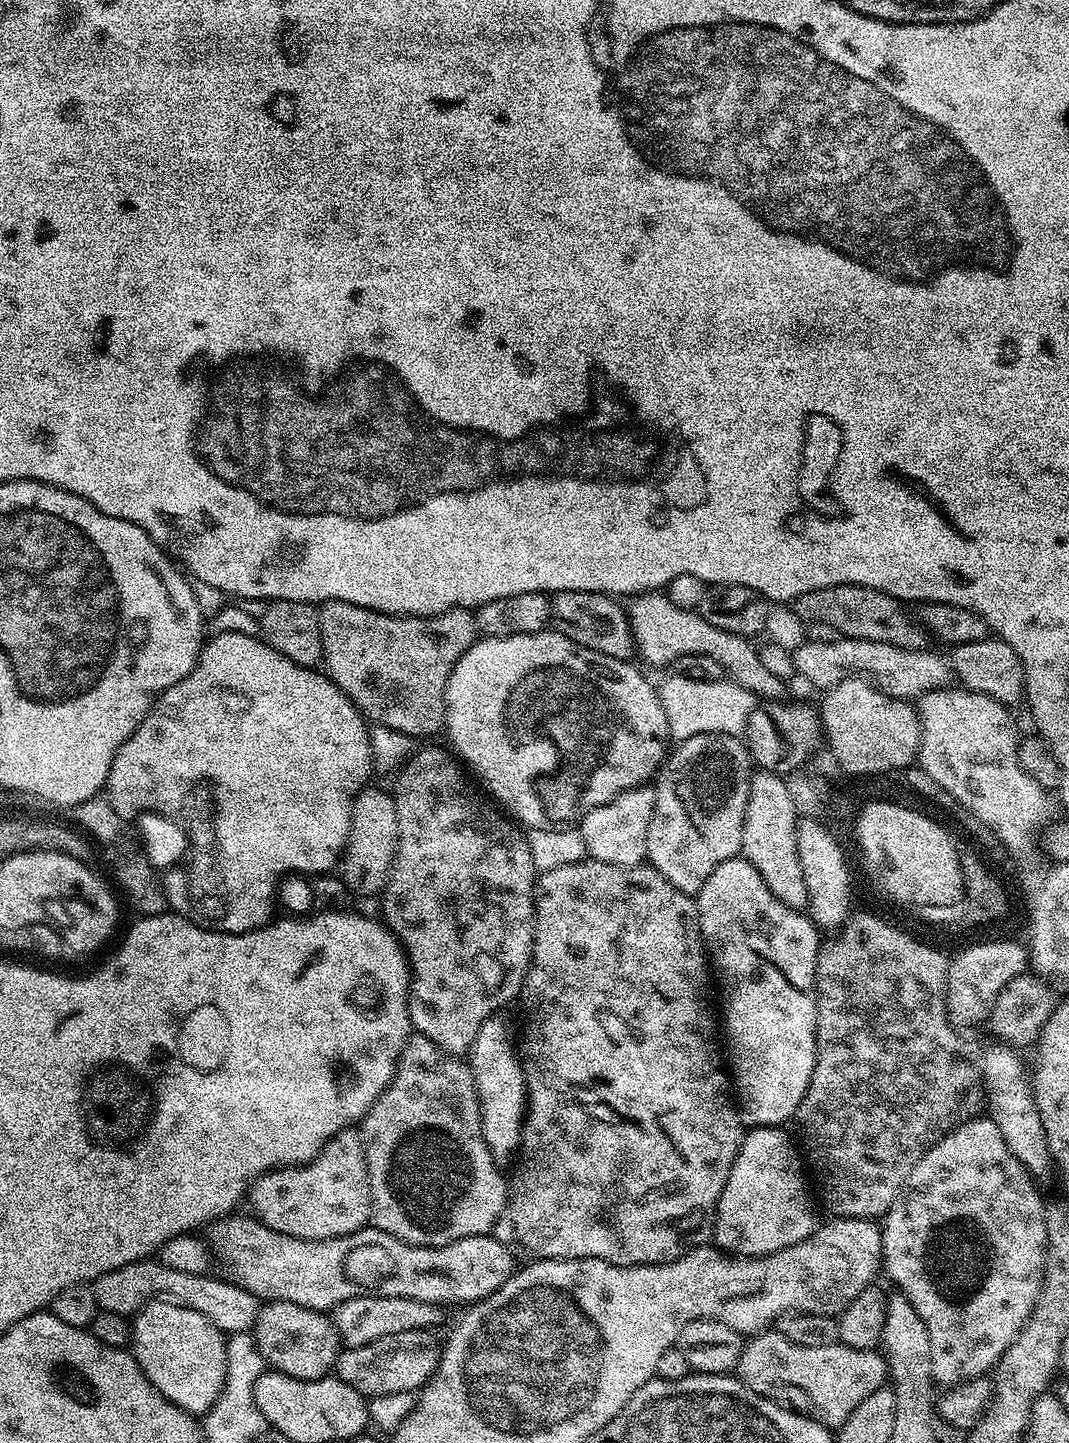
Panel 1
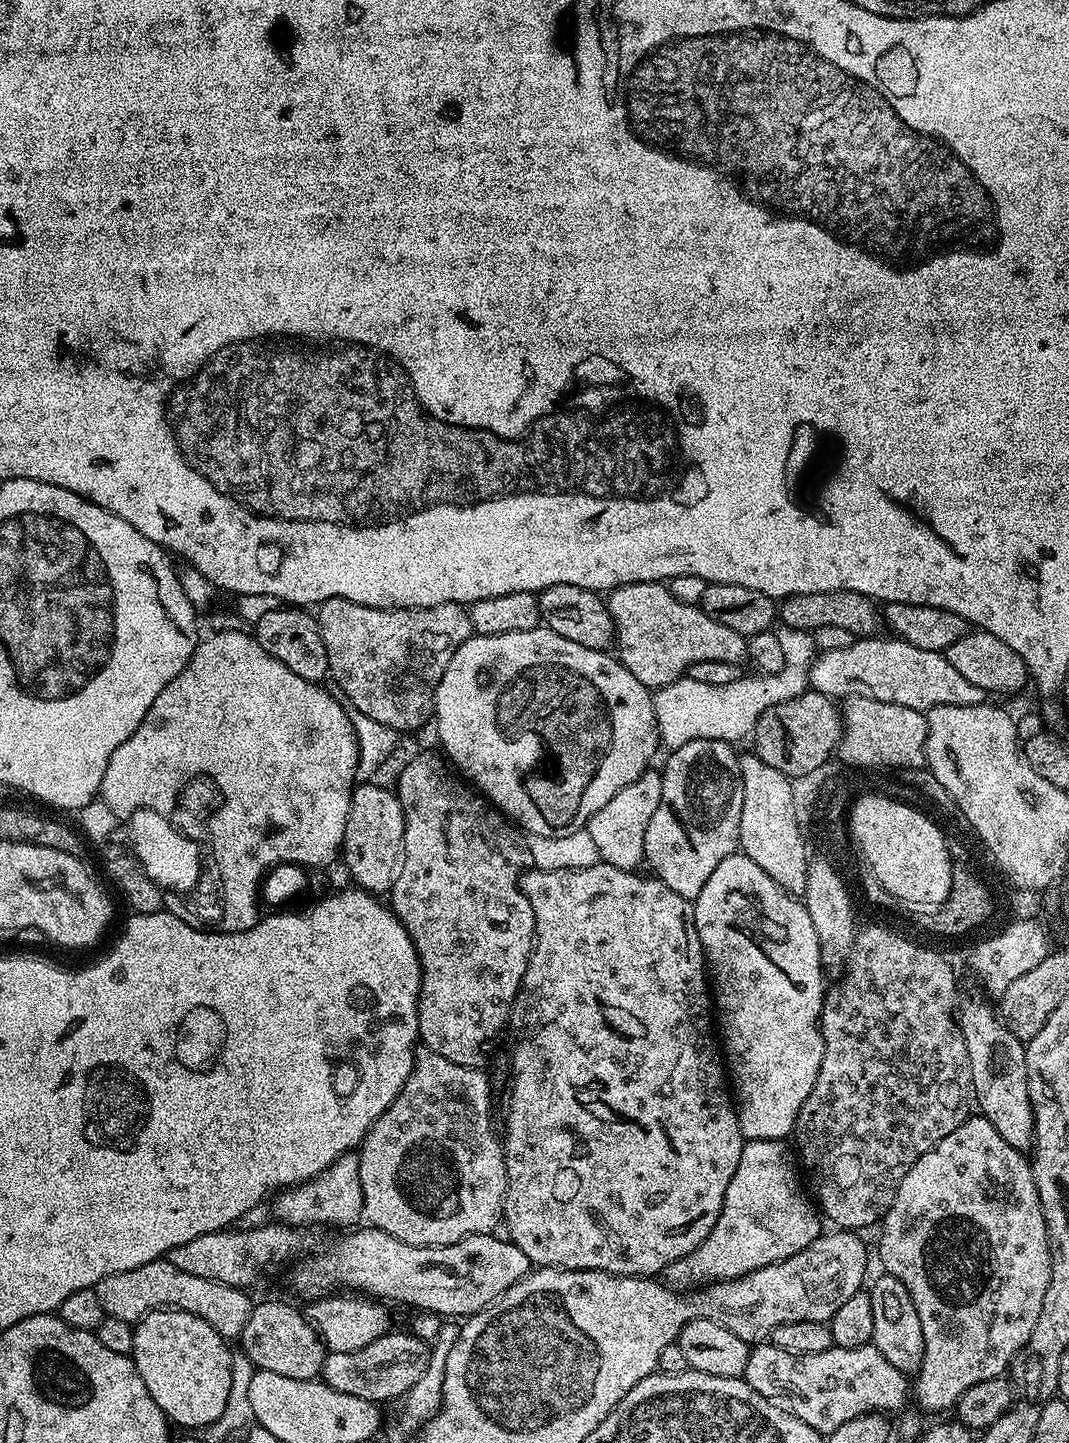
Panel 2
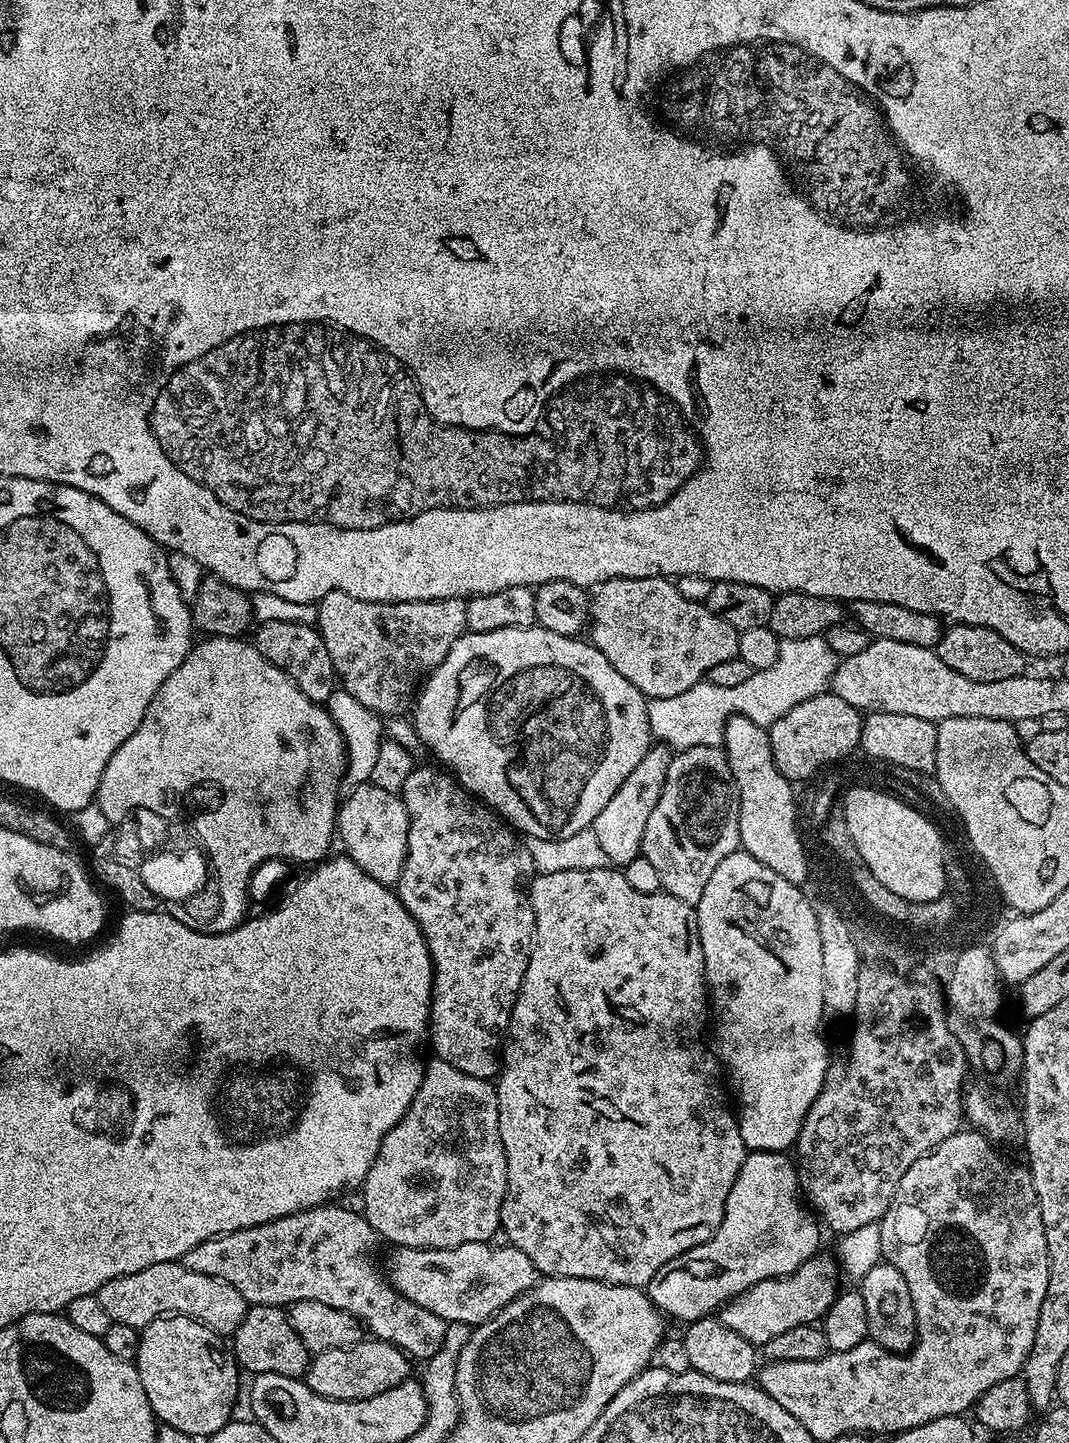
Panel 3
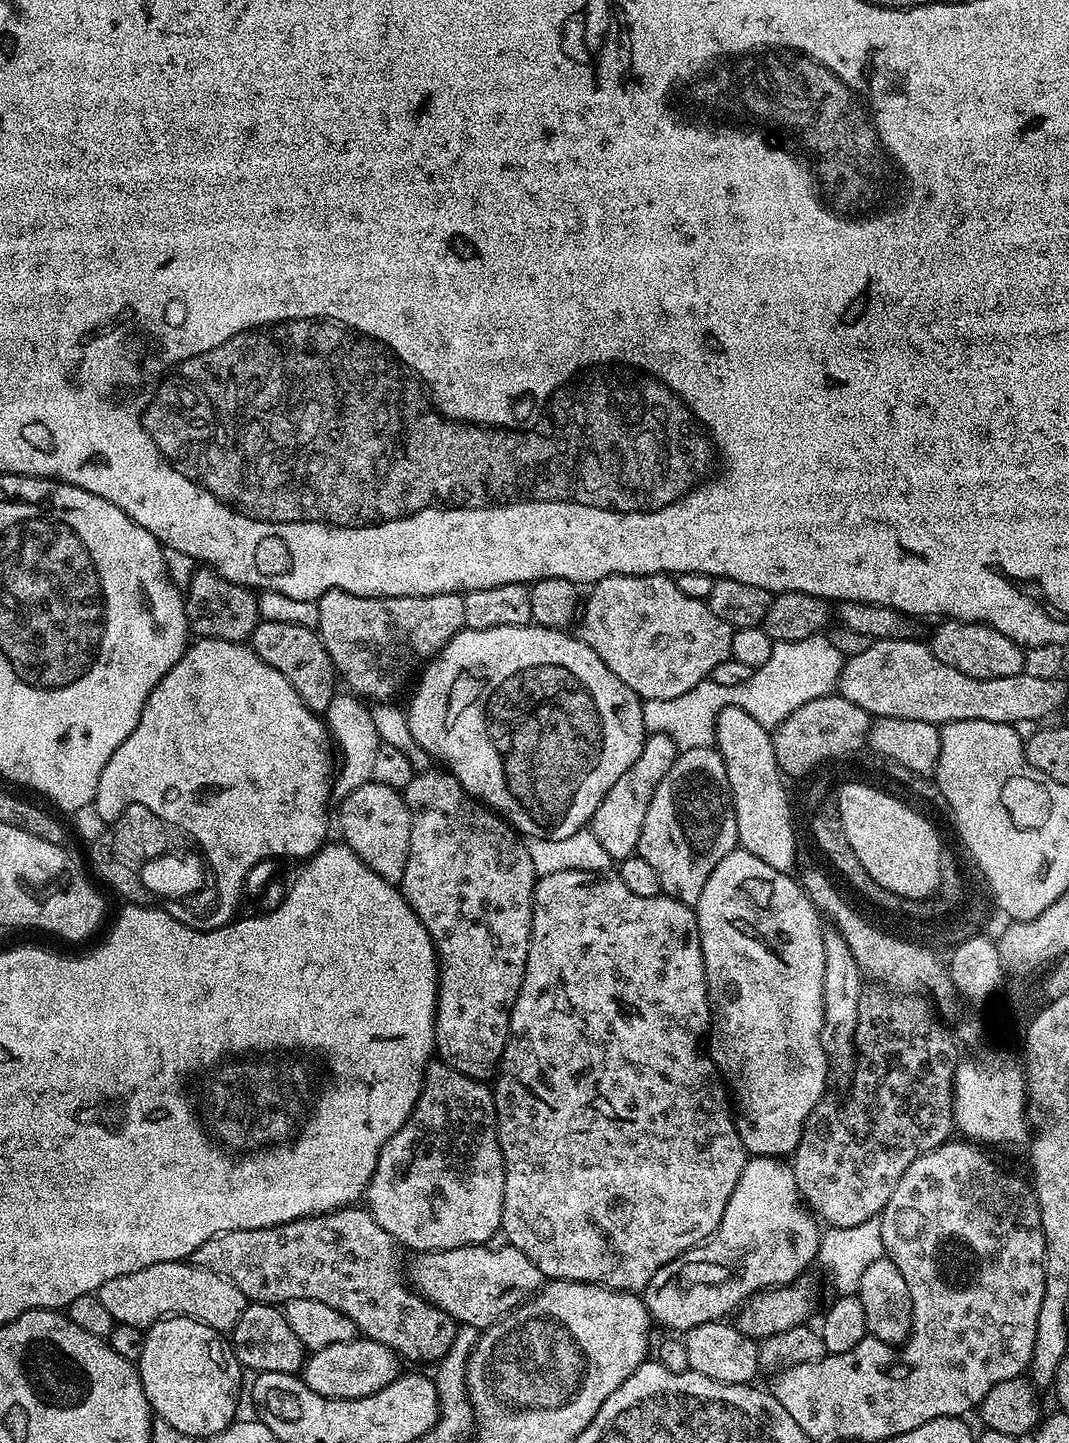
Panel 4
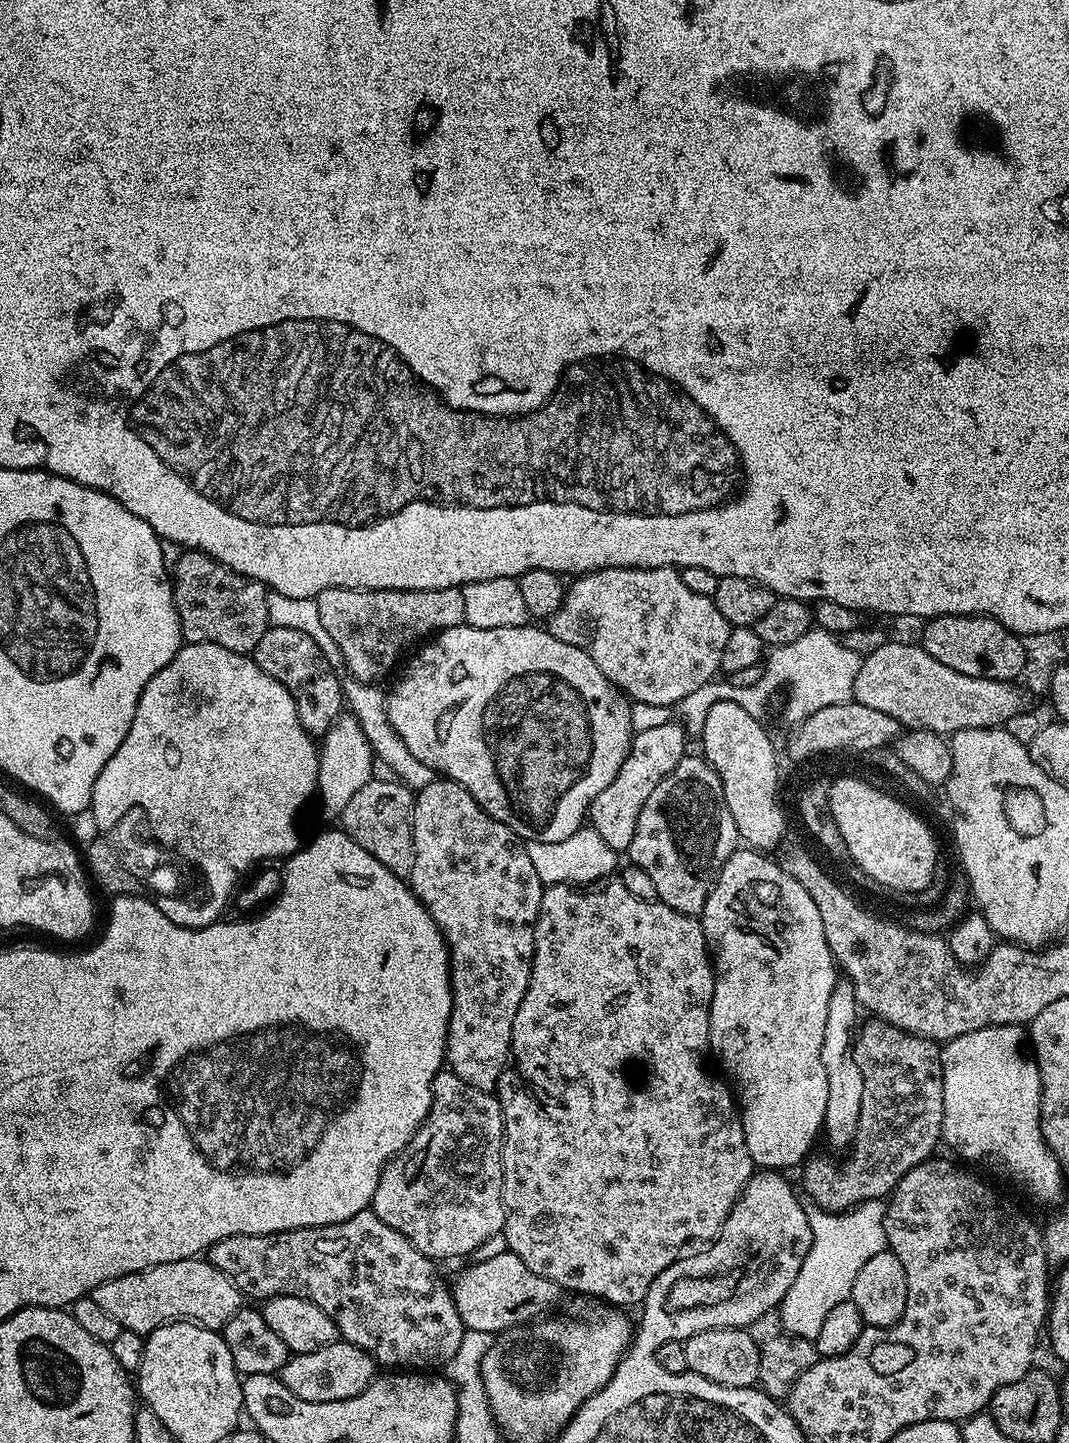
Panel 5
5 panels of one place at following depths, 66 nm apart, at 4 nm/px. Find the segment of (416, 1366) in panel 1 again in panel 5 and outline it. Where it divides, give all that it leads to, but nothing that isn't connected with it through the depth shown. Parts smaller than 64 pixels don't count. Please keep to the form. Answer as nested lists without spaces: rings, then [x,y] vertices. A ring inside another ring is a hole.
[[[337,1342],[310,1354],[293,1355],[280,1369],[278,1378],[306,1402],[334,1402],[362,1394],[377,1375],[378,1365],[369,1352],[353,1344]]]

